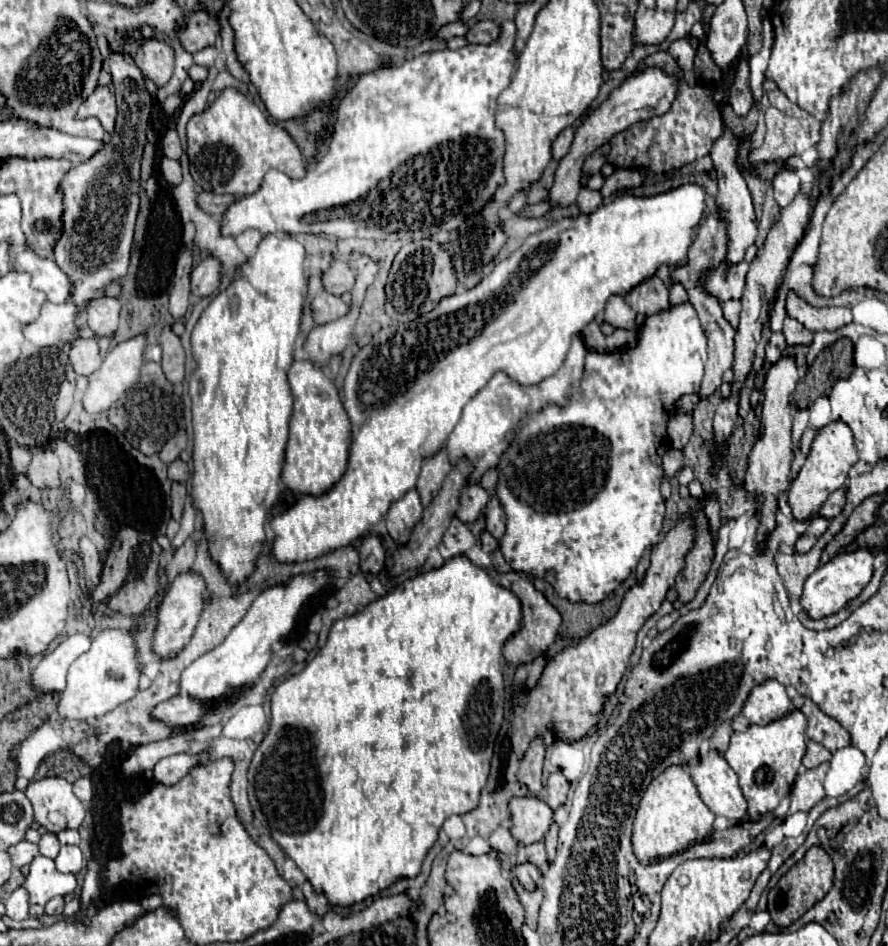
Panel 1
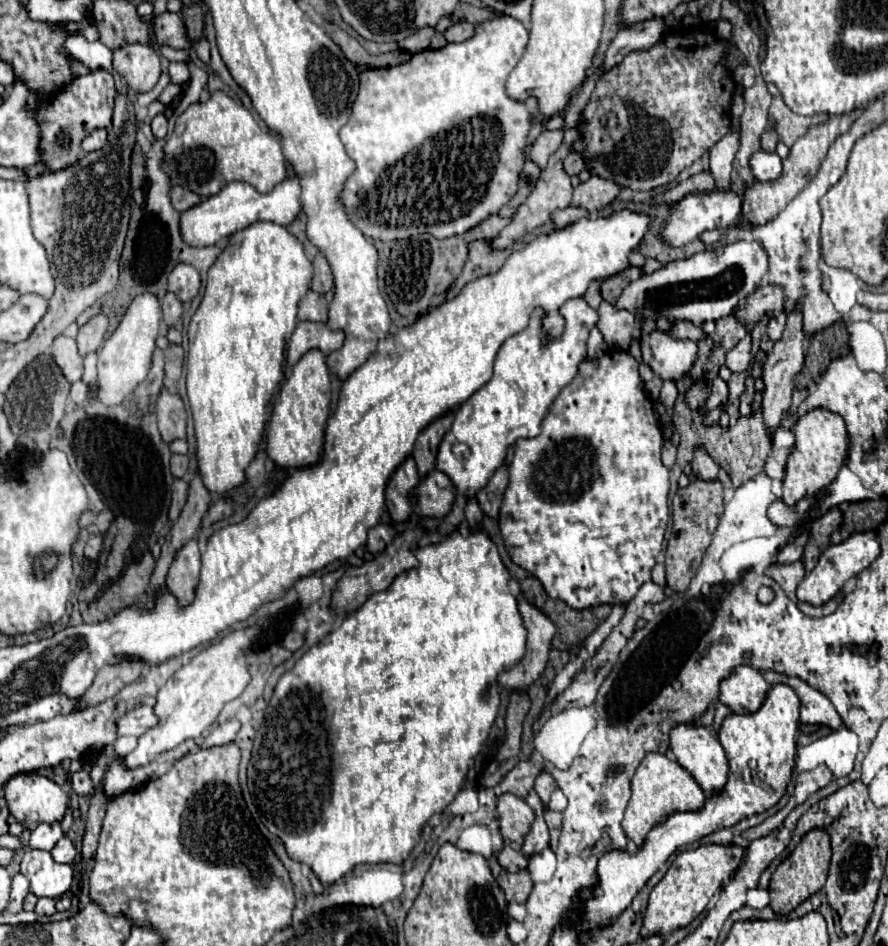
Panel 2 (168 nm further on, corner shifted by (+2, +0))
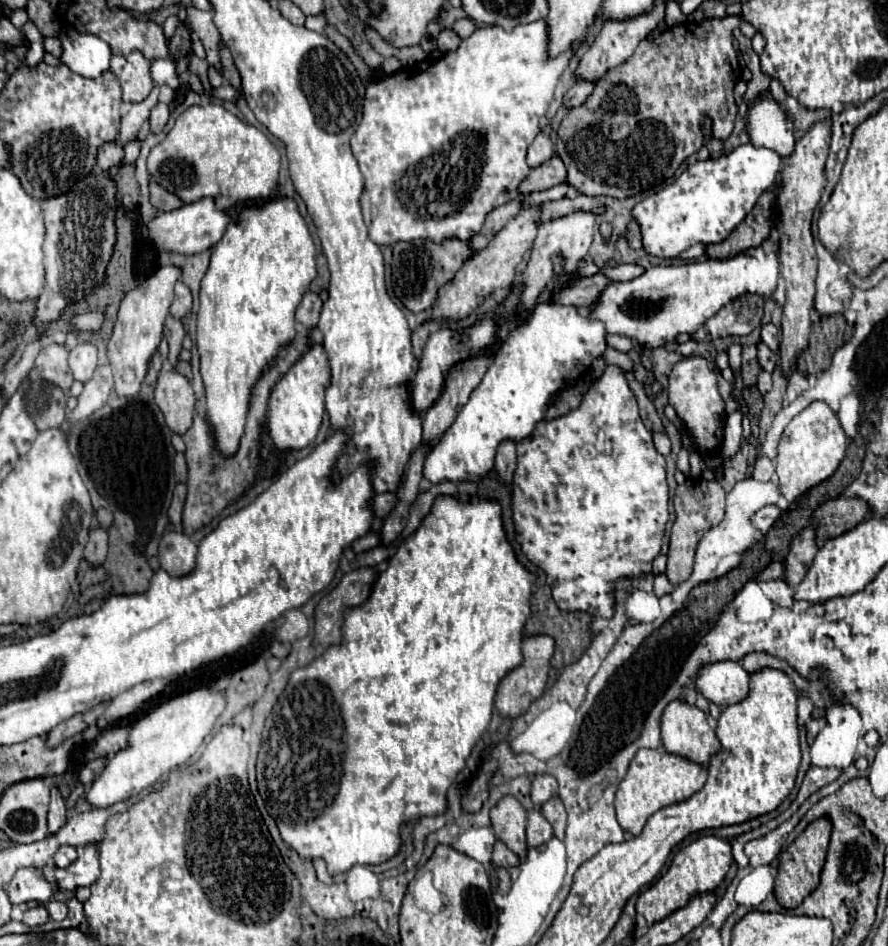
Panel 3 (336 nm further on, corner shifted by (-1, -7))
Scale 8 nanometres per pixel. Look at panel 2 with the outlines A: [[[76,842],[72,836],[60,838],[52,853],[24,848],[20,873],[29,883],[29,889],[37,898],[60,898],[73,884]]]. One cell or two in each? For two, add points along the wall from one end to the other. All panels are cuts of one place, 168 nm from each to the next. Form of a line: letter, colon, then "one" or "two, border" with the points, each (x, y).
A: two, border (51, 853), (51, 857), (58, 863), (69, 863), (71, 865)

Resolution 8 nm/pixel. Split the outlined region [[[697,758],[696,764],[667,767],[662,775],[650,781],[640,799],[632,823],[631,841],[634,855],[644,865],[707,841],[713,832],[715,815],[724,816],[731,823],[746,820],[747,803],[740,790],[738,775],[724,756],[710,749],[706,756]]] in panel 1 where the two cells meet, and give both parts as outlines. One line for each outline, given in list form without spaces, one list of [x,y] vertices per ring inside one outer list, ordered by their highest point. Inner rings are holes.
[[[710,749],[706,756],[699,756],[696,764],[687,764],[687,770],[700,798],[704,804],[710,808],[710,811],[715,815],[721,815],[727,818],[731,823],[743,823],[746,820],[747,803],[744,795],[740,790],[738,783],[738,775],[731,768],[730,764],[726,763],[726,759],[720,752],[715,749]]]
[[[672,765],[655,776],[646,787],[638,804],[632,837],[634,855],[639,862],[648,865],[653,861],[670,857],[687,850],[701,841],[707,841],[713,832],[715,814],[704,804],[696,784],[685,765]]]

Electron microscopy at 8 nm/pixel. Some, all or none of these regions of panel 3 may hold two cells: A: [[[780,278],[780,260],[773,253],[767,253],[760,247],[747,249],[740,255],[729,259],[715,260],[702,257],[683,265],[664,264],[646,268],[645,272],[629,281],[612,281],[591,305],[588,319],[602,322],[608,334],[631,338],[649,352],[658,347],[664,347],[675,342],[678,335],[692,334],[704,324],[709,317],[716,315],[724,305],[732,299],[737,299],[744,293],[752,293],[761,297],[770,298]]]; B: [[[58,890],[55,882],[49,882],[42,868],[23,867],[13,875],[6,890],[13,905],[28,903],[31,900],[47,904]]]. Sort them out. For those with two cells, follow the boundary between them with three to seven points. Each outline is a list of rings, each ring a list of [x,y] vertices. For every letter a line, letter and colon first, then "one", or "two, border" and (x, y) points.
A: one
B: one

